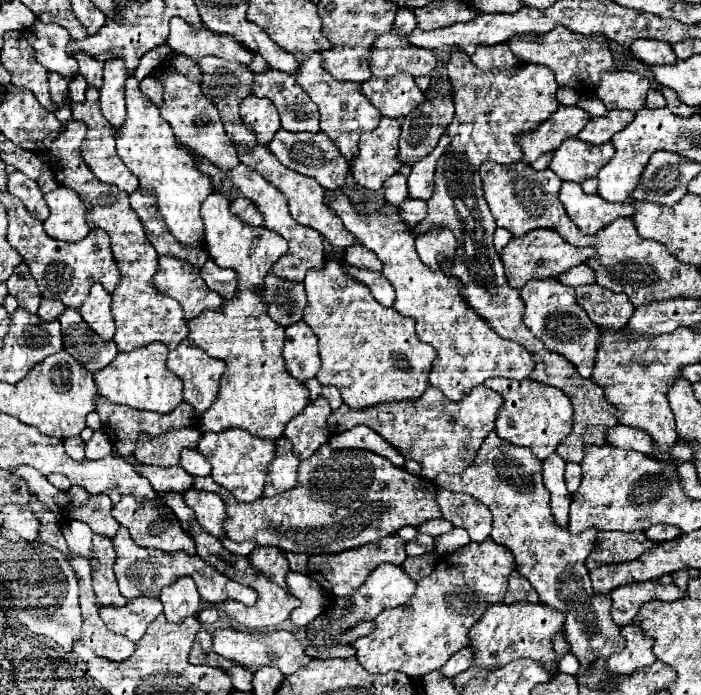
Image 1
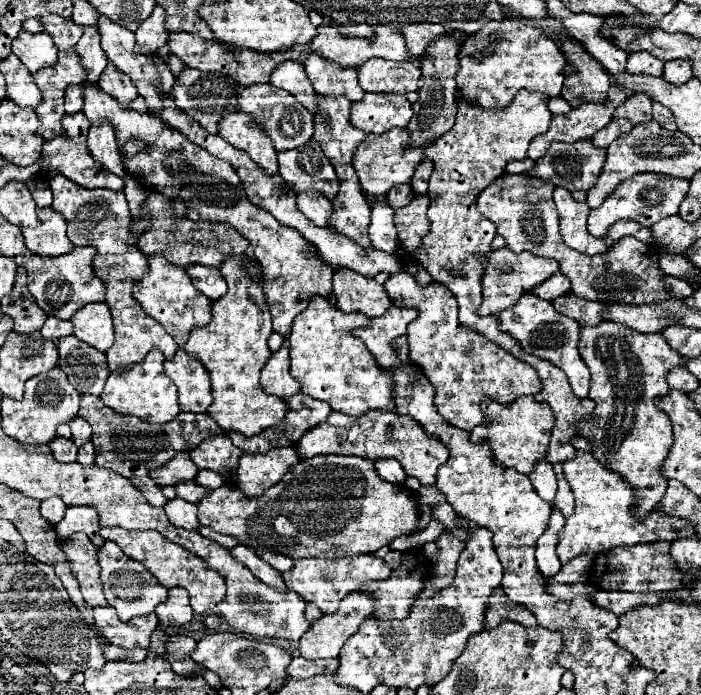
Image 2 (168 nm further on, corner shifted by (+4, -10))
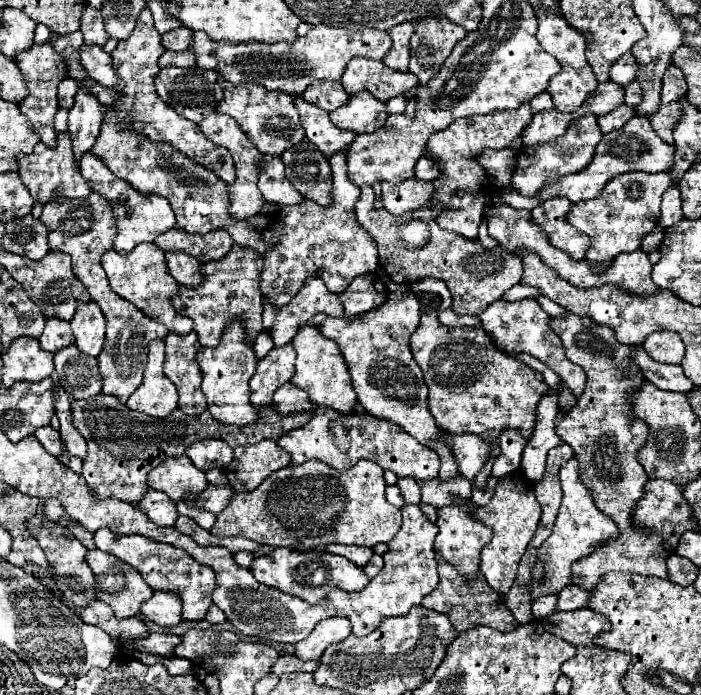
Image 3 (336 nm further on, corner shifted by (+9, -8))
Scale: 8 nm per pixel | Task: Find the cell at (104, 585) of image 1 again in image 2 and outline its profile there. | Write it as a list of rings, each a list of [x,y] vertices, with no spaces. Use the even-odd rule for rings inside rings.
[[[74,534],[70,538],[58,538],[60,550],[66,554],[72,574],[76,576],[82,598],[88,606],[108,606],[104,600],[100,584],[100,566],[96,564],[98,548],[84,534]]]

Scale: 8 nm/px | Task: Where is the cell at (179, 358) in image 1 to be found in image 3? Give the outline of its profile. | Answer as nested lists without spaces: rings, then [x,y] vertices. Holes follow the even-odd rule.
[[[169,332],[165,338],[165,376],[175,384],[179,392],[179,408],[189,416],[199,416],[207,410],[201,392],[203,374],[195,362],[195,350],[199,350],[195,332],[189,332],[187,336]]]

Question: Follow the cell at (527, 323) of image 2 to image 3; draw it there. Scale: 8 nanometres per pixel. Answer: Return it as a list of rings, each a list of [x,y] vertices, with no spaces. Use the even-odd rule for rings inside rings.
[[[525,298],[525,300],[519,300],[519,302],[497,300],[487,310],[483,310],[483,314],[479,314],[479,320],[483,322],[485,332],[495,340],[495,346],[499,350],[503,350],[503,352],[527,352],[527,354],[539,358],[561,378],[561,382],[565,386],[571,388],[571,392],[577,398],[583,394],[585,372],[577,364],[567,360],[567,356],[563,354],[561,338],[551,330],[551,326],[549,326],[551,318],[547,316],[547,312],[541,310],[537,300],[531,300],[531,298]]]

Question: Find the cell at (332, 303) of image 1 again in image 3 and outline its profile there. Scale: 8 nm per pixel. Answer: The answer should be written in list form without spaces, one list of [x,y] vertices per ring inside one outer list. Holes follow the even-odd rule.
[[[303,324],[297,330],[291,344],[297,352],[295,374],[291,378],[291,384],[305,390],[315,406],[329,406],[329,408],[335,408],[339,414],[353,414],[359,400],[351,382],[351,374],[347,370],[347,362],[341,350],[335,346],[335,342],[329,338],[323,338],[319,326]]]

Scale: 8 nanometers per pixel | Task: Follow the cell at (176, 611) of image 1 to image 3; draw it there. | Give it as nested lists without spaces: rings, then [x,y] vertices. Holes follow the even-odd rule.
[[[155,592],[153,598],[149,598],[141,606],[141,614],[161,626],[177,626],[181,622],[181,602],[177,594],[167,592]]]

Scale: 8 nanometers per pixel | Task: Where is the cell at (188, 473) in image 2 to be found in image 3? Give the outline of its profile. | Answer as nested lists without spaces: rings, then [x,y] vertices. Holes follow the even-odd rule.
[[[185,454],[163,460],[157,468],[149,472],[147,484],[153,490],[165,492],[175,502],[183,500],[185,494],[199,494],[207,488],[205,472],[195,468]]]

